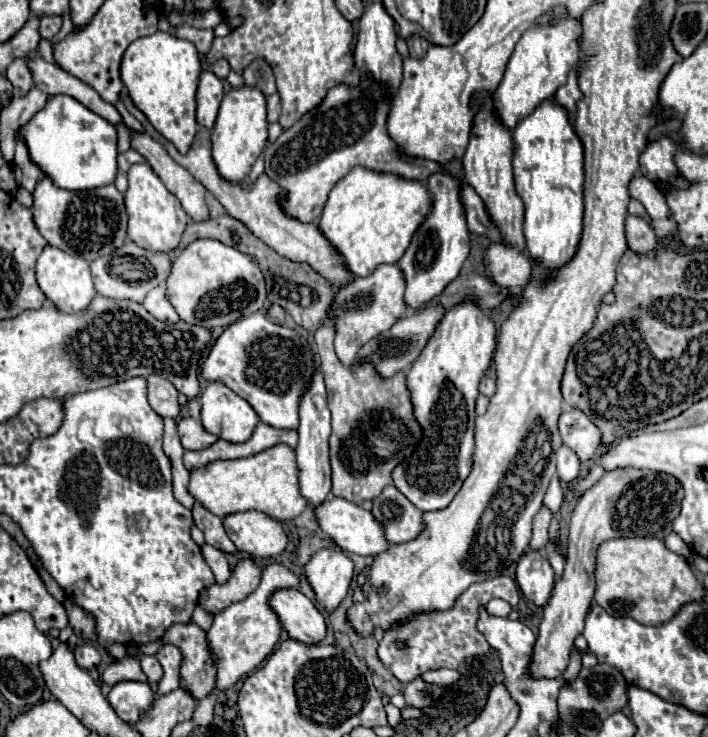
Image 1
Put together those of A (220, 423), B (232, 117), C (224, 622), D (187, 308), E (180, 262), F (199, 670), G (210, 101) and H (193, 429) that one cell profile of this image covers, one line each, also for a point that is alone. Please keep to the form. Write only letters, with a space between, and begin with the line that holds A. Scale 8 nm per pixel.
A
B
C
D E
F
G
H

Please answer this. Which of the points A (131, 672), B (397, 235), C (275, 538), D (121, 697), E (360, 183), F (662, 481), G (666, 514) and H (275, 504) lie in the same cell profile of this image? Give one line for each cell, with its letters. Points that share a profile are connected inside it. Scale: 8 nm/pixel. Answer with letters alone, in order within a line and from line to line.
A
B E
C
D
F G
H

